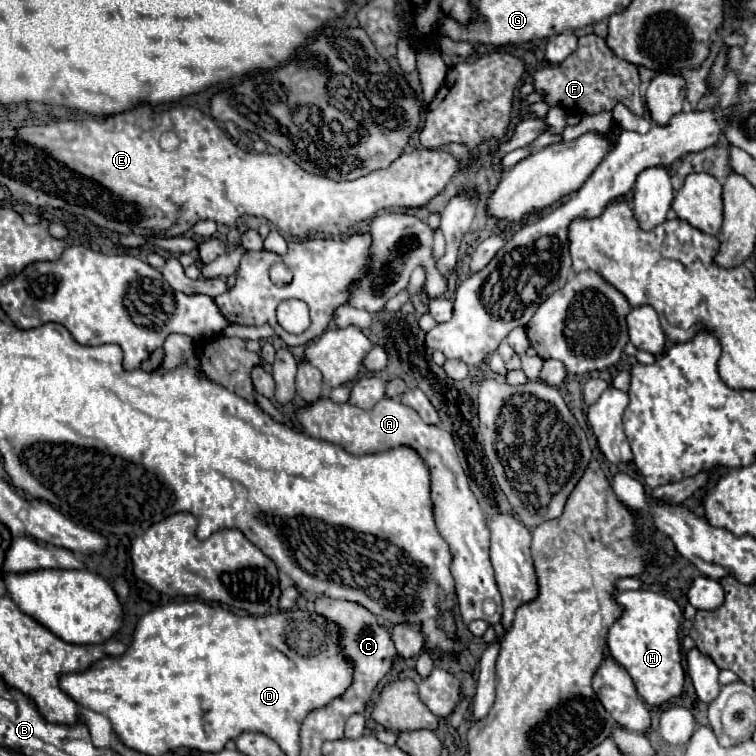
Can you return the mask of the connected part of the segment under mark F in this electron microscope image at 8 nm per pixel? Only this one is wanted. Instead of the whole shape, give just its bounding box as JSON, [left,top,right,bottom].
[534,34,646,116]

